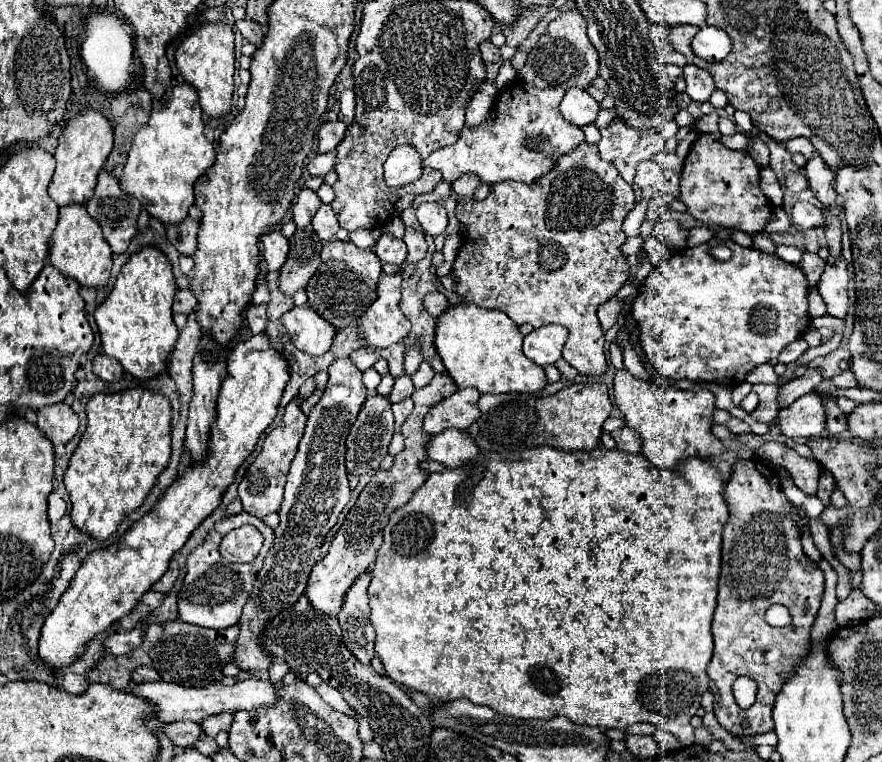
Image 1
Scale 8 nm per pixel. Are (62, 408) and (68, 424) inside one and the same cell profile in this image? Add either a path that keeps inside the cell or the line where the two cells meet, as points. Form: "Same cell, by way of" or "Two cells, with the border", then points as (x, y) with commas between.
Same cell, by way of (65, 416)

